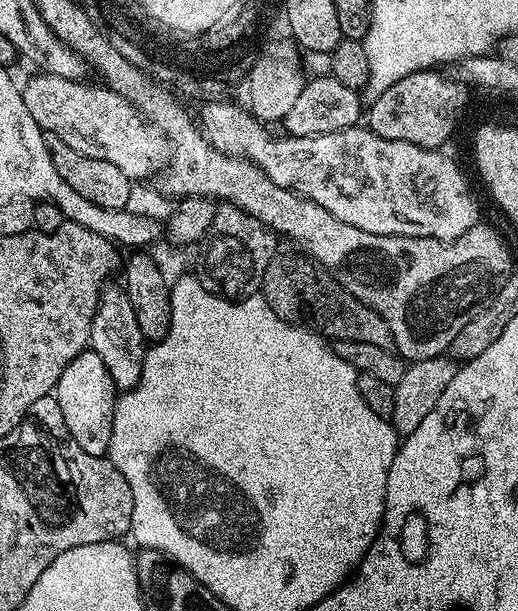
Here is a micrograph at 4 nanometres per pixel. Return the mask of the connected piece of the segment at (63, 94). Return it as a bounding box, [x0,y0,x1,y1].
[22,72,169,182]

